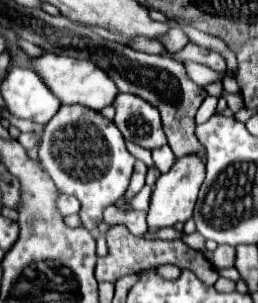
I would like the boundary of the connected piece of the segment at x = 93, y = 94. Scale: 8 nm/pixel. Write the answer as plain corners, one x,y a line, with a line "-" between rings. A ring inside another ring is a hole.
43,54
41,58
33,58
33,70
37,70
43,78
43,82
49,86
53,94
63,104
81,104
91,110
103,110
107,106
113,106
113,98
117,98
119,90
111,82
109,74
87,60
77,60
69,56
57,56
57,54

